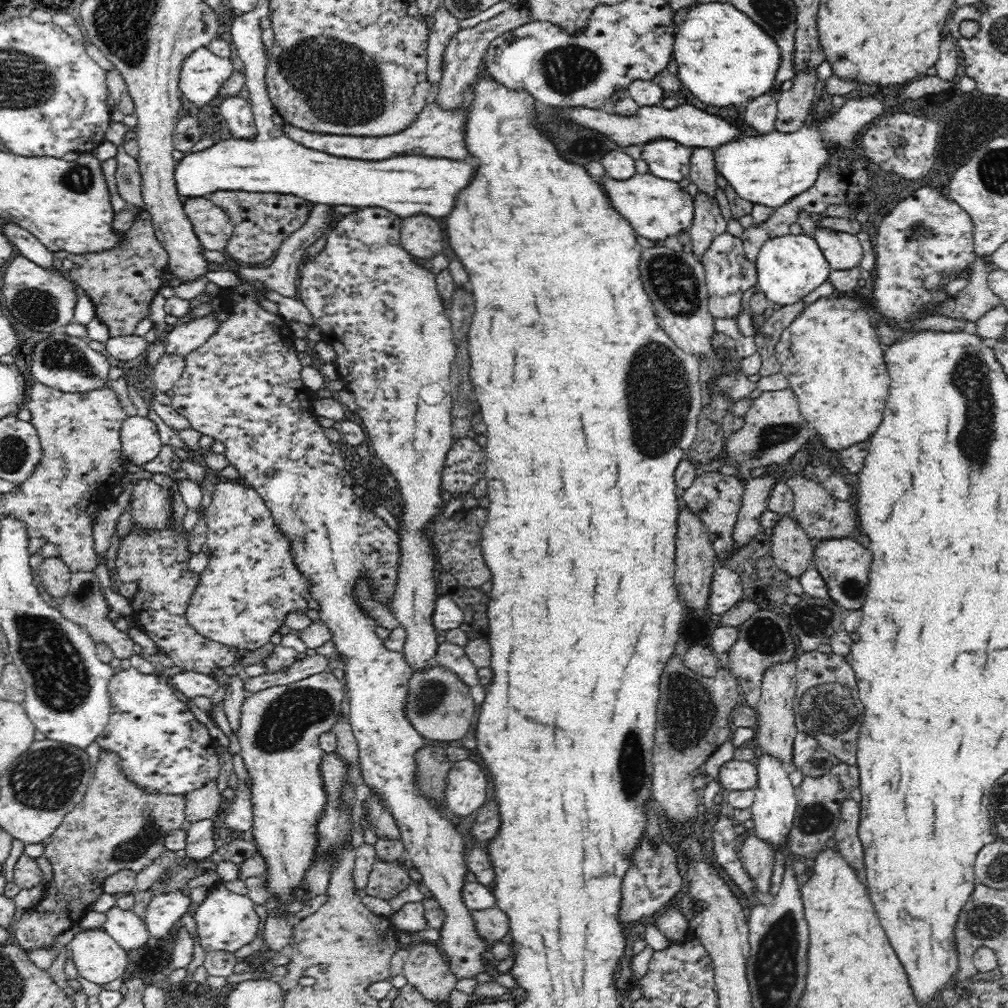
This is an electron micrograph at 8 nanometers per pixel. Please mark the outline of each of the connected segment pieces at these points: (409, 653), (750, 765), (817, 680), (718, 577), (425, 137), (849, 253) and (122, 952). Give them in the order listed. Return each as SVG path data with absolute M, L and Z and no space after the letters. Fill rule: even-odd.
M358 207L357 211L343 215L341 220L333 223L326 238L326 245L323 250L312 259L305 263L302 272L299 274L300 283L297 287L300 291L299 299L308 307L314 318L314 326L318 326L323 335L323 341L326 344L333 346L336 351L335 367L337 368L339 378L344 381L348 390L351 390L355 396L356 404L358 405L358 416L362 420L362 426L368 433L372 448L375 450L377 458L387 466L390 474L398 481L400 486L402 502L404 502L402 514L397 518L400 523L400 530L397 530L397 536L400 537L400 572L398 582L396 582L396 592L392 598L391 608L393 615L399 620L399 624L404 627L407 632L406 642L404 643L403 654L406 663L410 666L413 672L426 671L433 665L438 649L438 632L432 625L432 610L434 604L438 601L438 584L434 574L434 566L436 566L436 559L433 554L433 544L429 542L424 534L424 526L435 517L442 514L442 468L444 468L444 460L446 454L450 450L453 442L453 434L451 433L451 408L453 398L451 397L450 386L450 366L452 366L452 358L456 356L456 344L453 341L453 330L450 320L448 319L448 312L437 289L436 277L432 271L425 269L422 265L414 262L413 256L401 245L400 242L400 227L402 218L389 210L380 207Z
M732 759L720 768L718 782L726 792L754 790L758 782L758 769L754 762Z
M818 651L800 652L795 659L796 690L794 697L794 722L798 733L804 731L816 737L818 746L840 758L842 763L857 764L857 738L864 717L863 702L859 699L855 672L844 657L822 654Z
M725 565L718 566L714 571L708 610L716 615L723 615L741 600L743 585L739 575Z
M467 101L463 104L463 108L458 111L444 111L434 102L426 106L408 128L401 130L399 133L381 137L354 138L354 136L313 133L286 122L280 126L280 129L288 138L302 146L332 154L332 156L342 156L342 158L364 158L364 160L379 161L403 155L418 155L432 158L450 158L458 161L460 158L470 156L468 150L466 150L467 146L464 146L466 118L468 118Z
M818 226L813 237L832 270L859 267L862 260L862 245L855 235Z
M102 928L88 929L77 933L66 945L71 951L71 957L76 965L80 976L94 982L104 984L122 976L128 964L126 949L123 949L116 941Z

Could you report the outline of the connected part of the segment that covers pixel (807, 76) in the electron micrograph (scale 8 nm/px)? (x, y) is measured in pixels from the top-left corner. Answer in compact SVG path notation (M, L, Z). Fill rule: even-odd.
M814 69L812 71L801 71L792 79L792 88L786 90L786 92L782 91L781 94L778 95L777 117L775 120L776 131L788 134L788 132L792 133L800 130L800 127L804 125L804 122L813 107L812 100L814 100L815 95L814 86L816 84L816 78L817 72Z

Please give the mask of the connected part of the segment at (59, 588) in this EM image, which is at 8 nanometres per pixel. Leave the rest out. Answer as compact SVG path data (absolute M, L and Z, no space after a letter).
M58 557L46 558L37 567L37 575L40 577L42 586L56 599L68 594L72 574L70 568Z

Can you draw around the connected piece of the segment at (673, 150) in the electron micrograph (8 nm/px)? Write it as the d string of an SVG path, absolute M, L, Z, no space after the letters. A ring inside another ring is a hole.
M671 138L651 140L641 149L641 158L650 167L648 173L671 182L679 183L689 176L690 157L691 148Z

